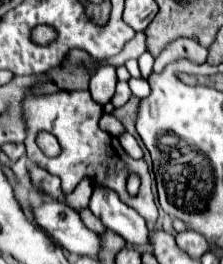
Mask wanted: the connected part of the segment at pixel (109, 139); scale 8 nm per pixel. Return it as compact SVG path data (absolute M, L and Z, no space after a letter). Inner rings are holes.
M59 90L45 96L25 96L21 102L21 116L27 128L27 158L39 168L45 168L49 174L59 176L63 194L71 194L79 180L87 176L93 180L95 186L101 184L113 188L127 206L135 208L147 220L147 226L153 226L157 222L157 206L151 192L151 174L147 170L147 164L145 160L133 160L131 156L127 156L125 150L119 146L119 140L99 128L101 114L103 108L91 98L91 94L87 96L87 92L83 90ZM39 130L47 130L57 136L61 144L61 154L57 158L47 158L35 144L35 136ZM129 174L137 174L141 178L139 198L133 198L125 188Z

